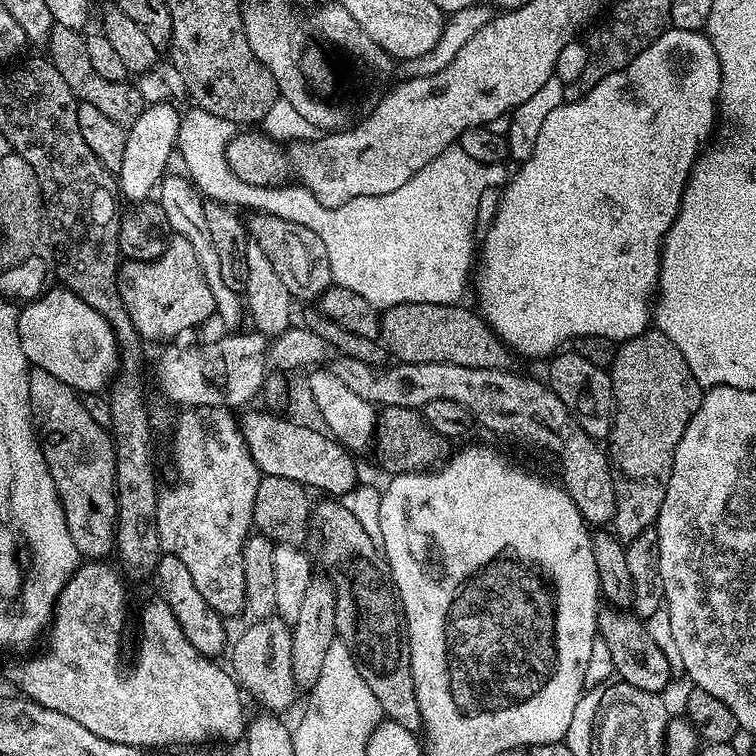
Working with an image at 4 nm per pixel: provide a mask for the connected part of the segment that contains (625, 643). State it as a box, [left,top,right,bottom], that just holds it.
[596,606,672,694]

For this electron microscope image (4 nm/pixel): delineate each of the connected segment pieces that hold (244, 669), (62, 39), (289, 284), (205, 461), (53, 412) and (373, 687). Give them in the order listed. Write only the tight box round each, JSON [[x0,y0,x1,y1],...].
[[230,614,298,714],[46,24,146,130],[246,212,334,301],[158,408,262,618],[28,367,116,562],[310,498,422,733]]

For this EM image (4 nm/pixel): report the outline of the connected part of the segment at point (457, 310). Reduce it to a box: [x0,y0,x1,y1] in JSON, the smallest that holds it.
[380,304,514,370]

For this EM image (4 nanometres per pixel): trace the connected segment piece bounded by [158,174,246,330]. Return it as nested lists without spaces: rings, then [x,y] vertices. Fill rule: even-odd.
[[[170,174],[162,178],[158,186],[158,202],[166,214],[169,229],[180,237],[186,238],[190,246],[194,249],[194,254],[198,255],[199,265],[202,266],[203,277],[206,278],[206,284],[210,286],[210,294],[214,294],[215,315],[220,316],[220,320],[225,324],[225,329],[232,330],[240,319],[245,319],[246,305],[242,299],[241,293],[230,290],[226,282],[222,279],[222,266],[219,265],[219,257],[215,252],[214,242],[211,241],[210,230],[207,229],[206,214],[204,210],[205,201],[191,184],[187,177],[180,174]]]

